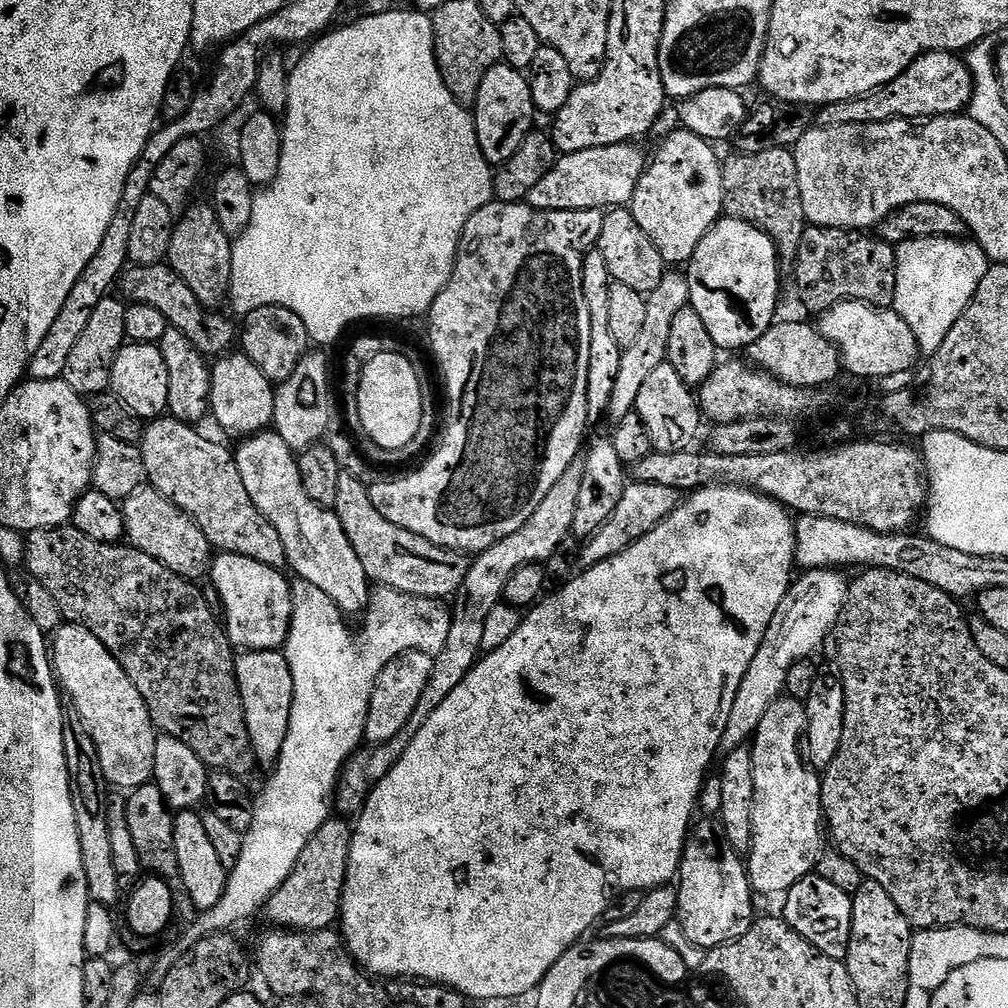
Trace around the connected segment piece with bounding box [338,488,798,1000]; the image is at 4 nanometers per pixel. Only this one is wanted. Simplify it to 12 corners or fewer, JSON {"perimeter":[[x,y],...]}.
{"perimeter":[[701,488],[376,783],[381,978],[512,1000],[677,879],[793,517]]}

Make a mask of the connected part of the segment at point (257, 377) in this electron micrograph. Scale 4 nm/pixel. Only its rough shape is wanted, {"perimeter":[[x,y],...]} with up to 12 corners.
{"perimeter":[[248,356],[211,365],[210,416],[228,432],[272,424],[277,389]]}

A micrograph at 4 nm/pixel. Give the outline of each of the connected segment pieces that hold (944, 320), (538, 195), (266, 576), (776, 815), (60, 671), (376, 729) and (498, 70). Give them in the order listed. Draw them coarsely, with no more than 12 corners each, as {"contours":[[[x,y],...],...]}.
{"contours":[[[968,238],[895,245],[892,308],[946,342],[990,261]],[[632,142],[561,155],[530,190],[547,212],[627,205],[646,167]],[[220,552],[210,584],[233,649],[283,649],[292,584]],[[781,695],[750,740],[748,882],[787,893],[822,851],[805,701]],[[80,624],[50,640],[55,675],[105,781],[154,774],[158,729],[120,663]],[[393,655],[376,673],[364,740],[385,744],[430,680],[433,656]],[[495,64],[478,86],[478,146],[514,158],[537,116],[529,77]]]}

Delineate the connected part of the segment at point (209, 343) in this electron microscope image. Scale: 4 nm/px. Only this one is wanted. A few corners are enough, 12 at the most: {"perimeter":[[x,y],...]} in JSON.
{"perimeter":[[167,263],[120,273],[125,301],[153,304],[206,358],[237,329]]}

